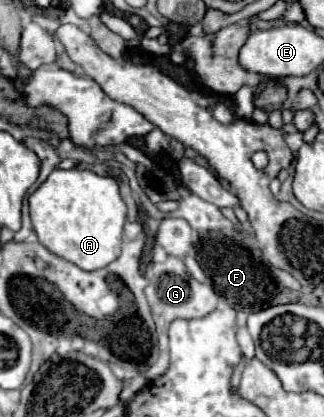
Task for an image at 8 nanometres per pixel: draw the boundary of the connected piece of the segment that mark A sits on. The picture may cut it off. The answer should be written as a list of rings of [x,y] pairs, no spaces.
[[[54,169],[28,197],[28,205],[38,241],[50,253],[86,271],[102,269],[120,255],[126,205],[118,193],[116,179],[100,177],[94,171]]]

